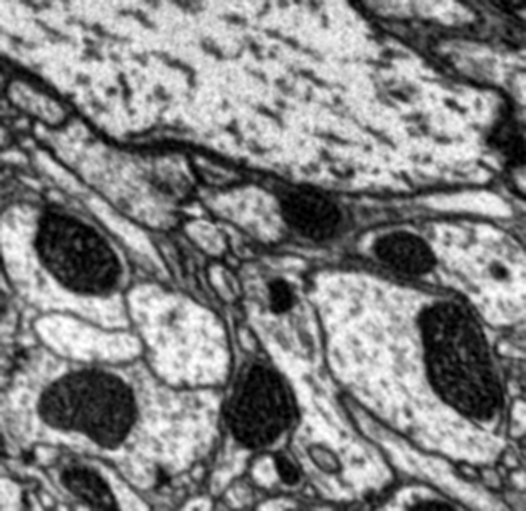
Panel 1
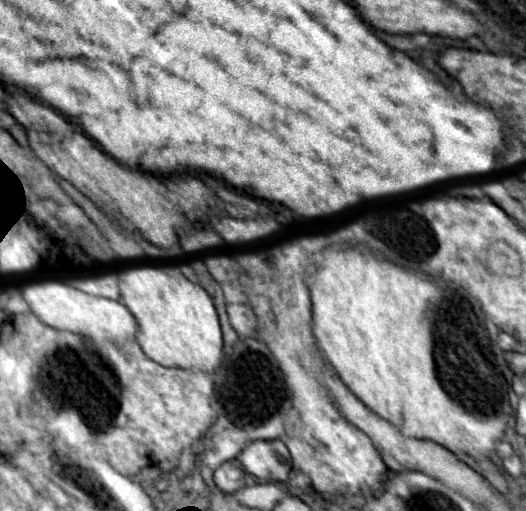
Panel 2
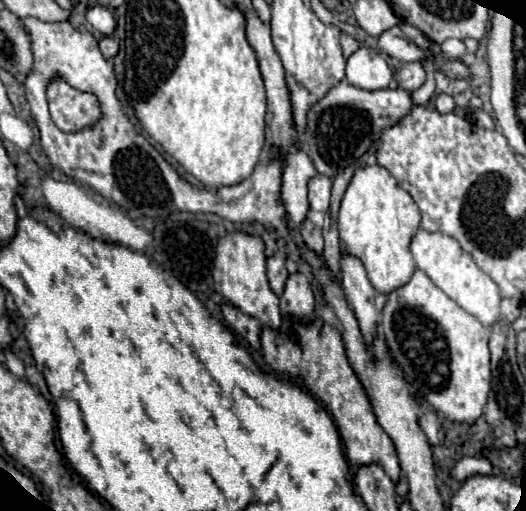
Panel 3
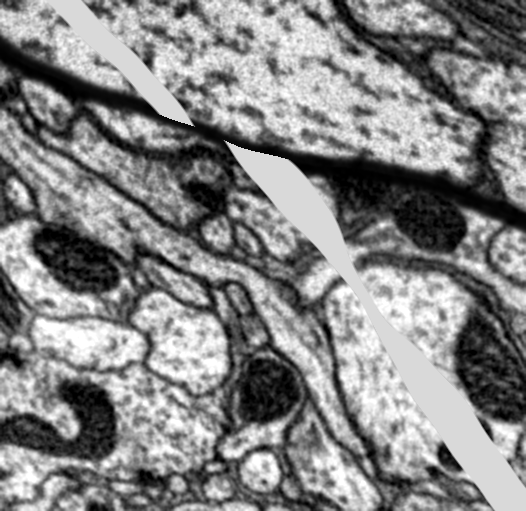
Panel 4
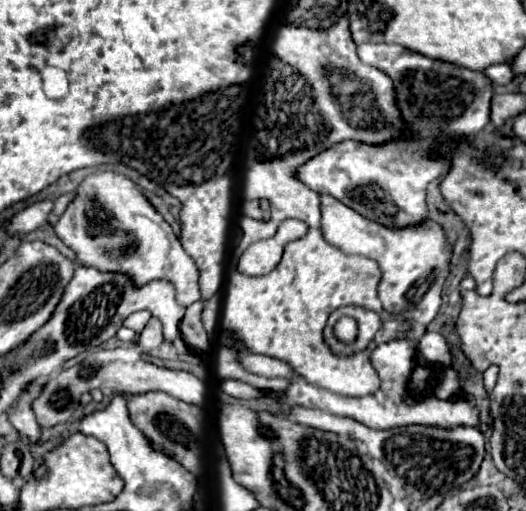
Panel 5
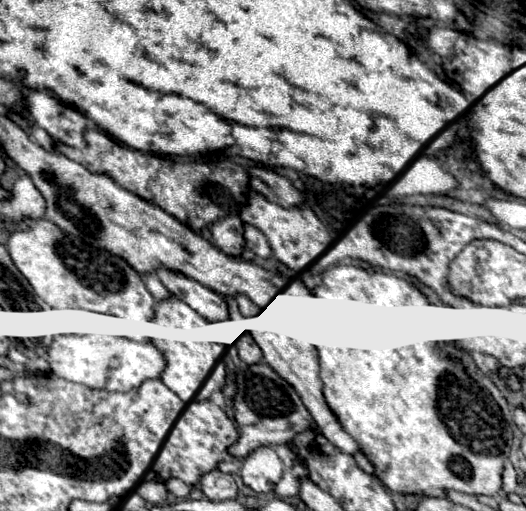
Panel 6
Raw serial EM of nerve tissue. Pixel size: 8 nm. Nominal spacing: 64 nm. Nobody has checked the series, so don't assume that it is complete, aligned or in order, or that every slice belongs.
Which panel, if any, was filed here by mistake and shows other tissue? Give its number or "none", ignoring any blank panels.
5

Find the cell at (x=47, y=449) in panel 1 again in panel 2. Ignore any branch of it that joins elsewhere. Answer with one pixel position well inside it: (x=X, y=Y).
(x=17, y=480)

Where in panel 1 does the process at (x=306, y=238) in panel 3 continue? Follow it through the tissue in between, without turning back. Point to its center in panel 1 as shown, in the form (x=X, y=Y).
(x=221, y=278)

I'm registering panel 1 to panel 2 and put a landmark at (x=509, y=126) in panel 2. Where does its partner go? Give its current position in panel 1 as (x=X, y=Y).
(x=498, y=104)

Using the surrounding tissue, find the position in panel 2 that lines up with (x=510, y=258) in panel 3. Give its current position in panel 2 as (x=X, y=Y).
(x=47, y=360)

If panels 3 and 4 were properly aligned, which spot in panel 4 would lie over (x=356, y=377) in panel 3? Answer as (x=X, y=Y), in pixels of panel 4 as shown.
(x=116, y=192)

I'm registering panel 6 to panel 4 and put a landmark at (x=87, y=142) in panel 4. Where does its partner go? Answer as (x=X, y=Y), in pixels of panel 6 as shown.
(x=95, y=147)

